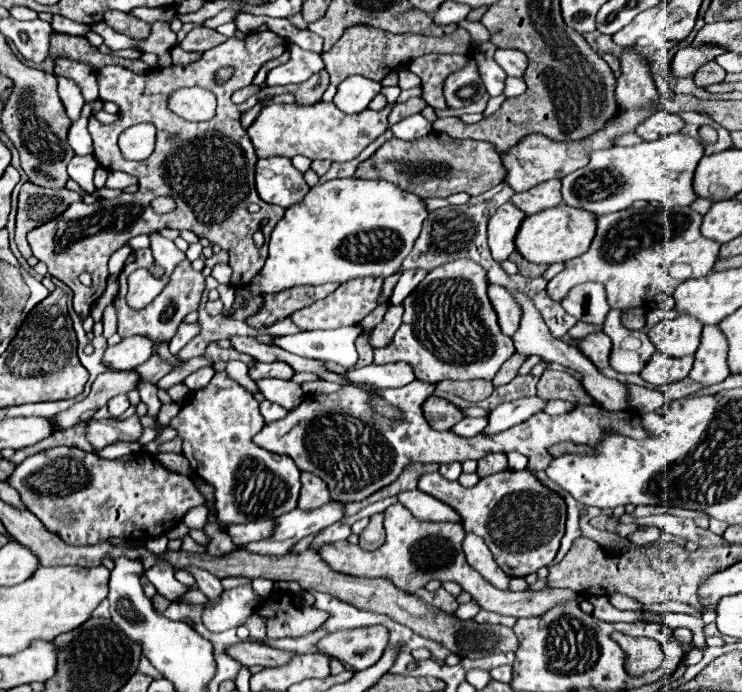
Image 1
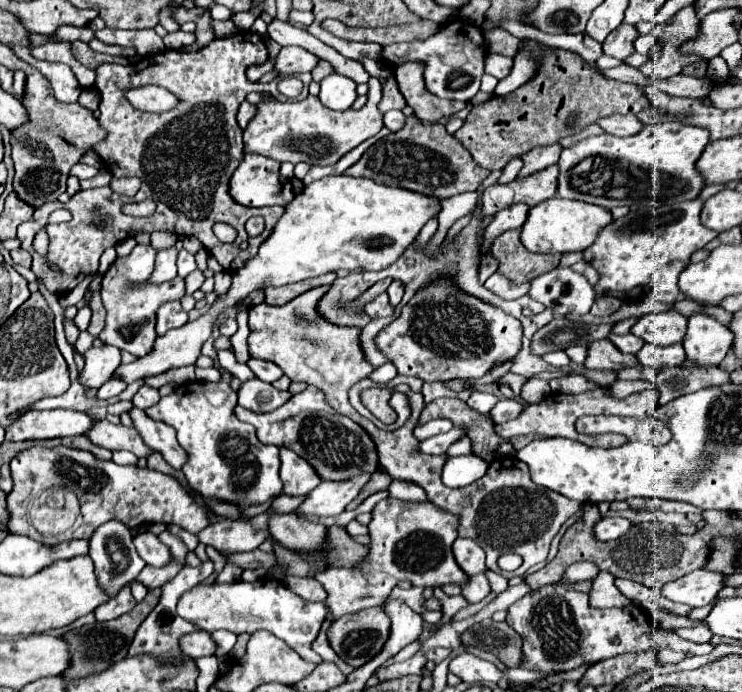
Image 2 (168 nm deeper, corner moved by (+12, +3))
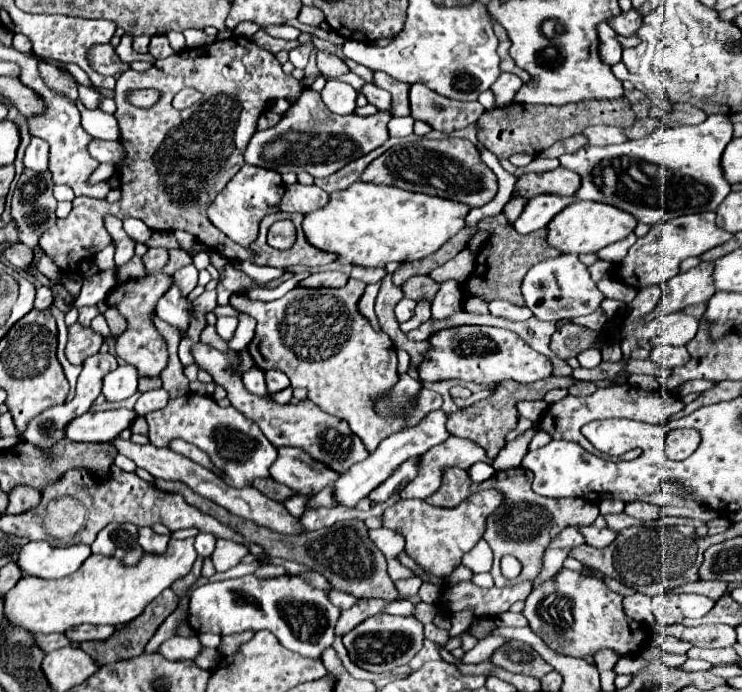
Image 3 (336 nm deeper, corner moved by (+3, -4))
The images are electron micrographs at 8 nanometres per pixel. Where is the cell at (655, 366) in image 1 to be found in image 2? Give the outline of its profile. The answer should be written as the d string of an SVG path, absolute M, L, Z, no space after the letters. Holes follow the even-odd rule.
M674 344L674 346L642 346L642 350L636 354L638 362L642 366L650 366L650 368L674 368L680 366L680 362L684 362L686 354L682 344Z

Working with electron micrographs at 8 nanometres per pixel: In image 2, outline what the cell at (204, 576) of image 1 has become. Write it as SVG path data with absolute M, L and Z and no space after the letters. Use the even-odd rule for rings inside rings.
M138 532L134 536L134 546L146 564L164 566L170 562L170 550L152 532Z

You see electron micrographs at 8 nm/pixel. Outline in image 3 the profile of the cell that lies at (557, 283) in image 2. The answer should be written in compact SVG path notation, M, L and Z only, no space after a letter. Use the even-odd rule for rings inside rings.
M559 255L555 259L547 259L537 263L523 279L523 297L527 307L535 317L545 321L561 321L573 319L581 315L593 313L599 303L605 299L603 293L593 283L587 267L577 259L577 255Z

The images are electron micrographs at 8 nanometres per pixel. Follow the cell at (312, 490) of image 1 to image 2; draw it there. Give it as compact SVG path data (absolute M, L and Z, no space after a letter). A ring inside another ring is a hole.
M280 448L280 480L282 494L292 492L292 496L306 496L320 484L322 478L304 458L288 448Z

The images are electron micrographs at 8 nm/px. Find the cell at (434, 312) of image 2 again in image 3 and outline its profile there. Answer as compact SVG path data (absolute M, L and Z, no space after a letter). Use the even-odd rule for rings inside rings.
M461 325L453 329L441 329L429 339L429 351L419 365L419 379L443 381L461 379L479 385L495 385L503 379L515 379L519 383L533 383L551 375L551 363L541 353L533 351L517 333L499 327Z

